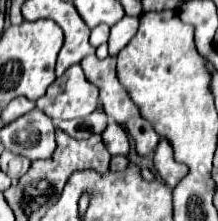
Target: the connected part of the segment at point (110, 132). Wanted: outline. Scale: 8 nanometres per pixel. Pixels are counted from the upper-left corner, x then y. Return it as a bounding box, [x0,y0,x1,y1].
[102,121,130,155]

